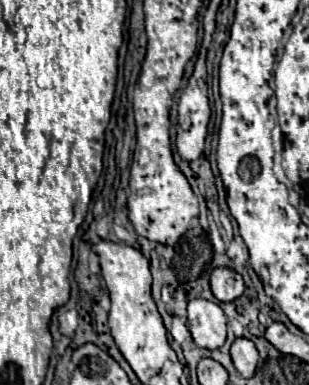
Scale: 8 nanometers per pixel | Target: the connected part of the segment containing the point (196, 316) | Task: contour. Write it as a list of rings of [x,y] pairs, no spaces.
[[[194,298],[188,302],[188,326],[200,348],[218,350],[226,342],[226,314],[210,300]]]

